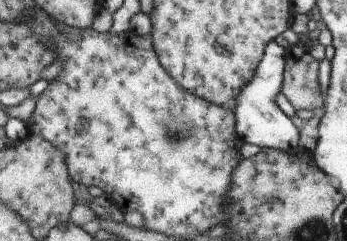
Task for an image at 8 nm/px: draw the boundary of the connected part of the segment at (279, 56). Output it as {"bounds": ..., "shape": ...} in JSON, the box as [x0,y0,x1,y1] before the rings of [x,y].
{"bounds":[233,41,298,151],"shape":[[[271,41],[263,51],[255,74],[236,99],[236,106],[233,109],[236,112],[236,135],[246,143],[280,151],[291,151],[297,147],[298,129],[293,126],[290,118],[285,116],[275,102],[275,97],[279,95],[283,82],[284,68],[287,64],[286,55],[286,50]]]}

